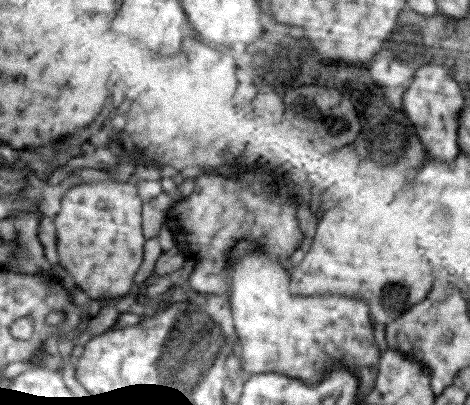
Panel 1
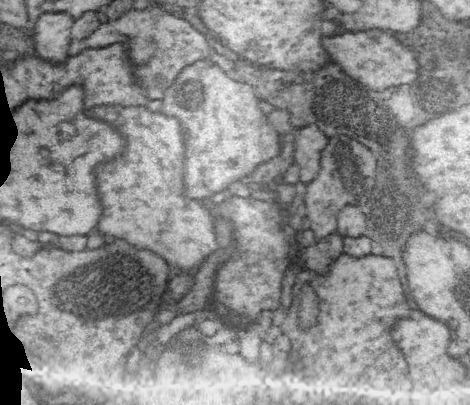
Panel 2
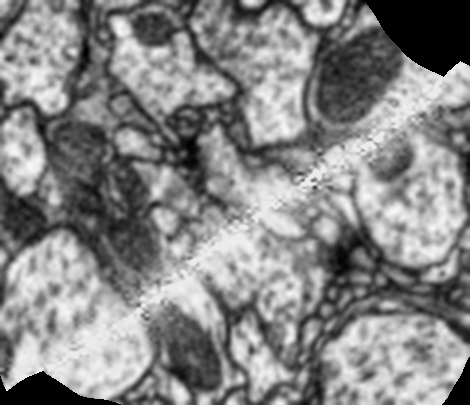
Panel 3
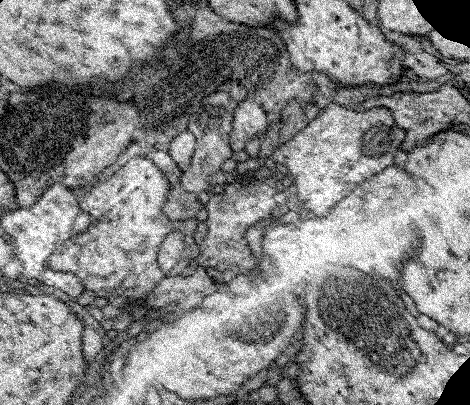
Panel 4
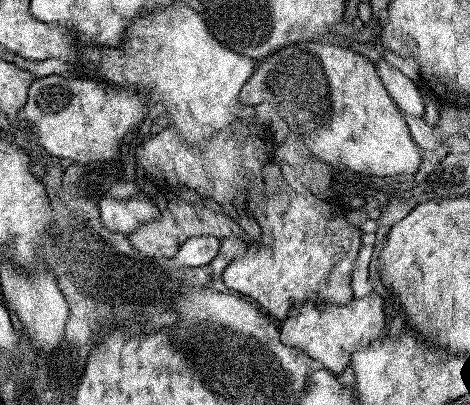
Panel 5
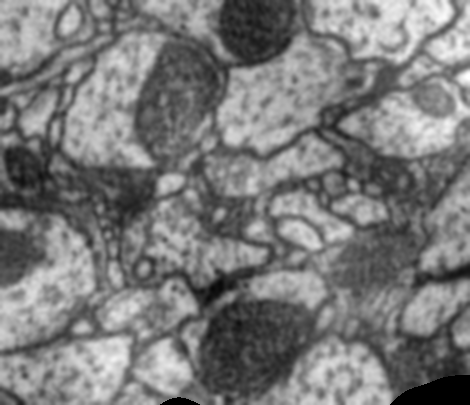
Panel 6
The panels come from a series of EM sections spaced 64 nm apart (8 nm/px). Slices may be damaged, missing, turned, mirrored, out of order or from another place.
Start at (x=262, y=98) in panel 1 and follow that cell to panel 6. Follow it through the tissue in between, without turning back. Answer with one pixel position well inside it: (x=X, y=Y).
(x=296, y=232)

